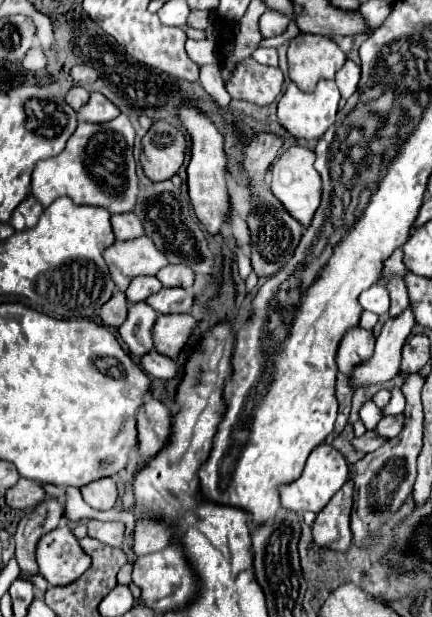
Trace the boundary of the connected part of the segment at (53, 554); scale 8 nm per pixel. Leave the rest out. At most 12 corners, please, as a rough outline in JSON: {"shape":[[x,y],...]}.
{"shape":[[51,530],[37,544],[51,586],[77,580],[91,566],[73,532]]}

